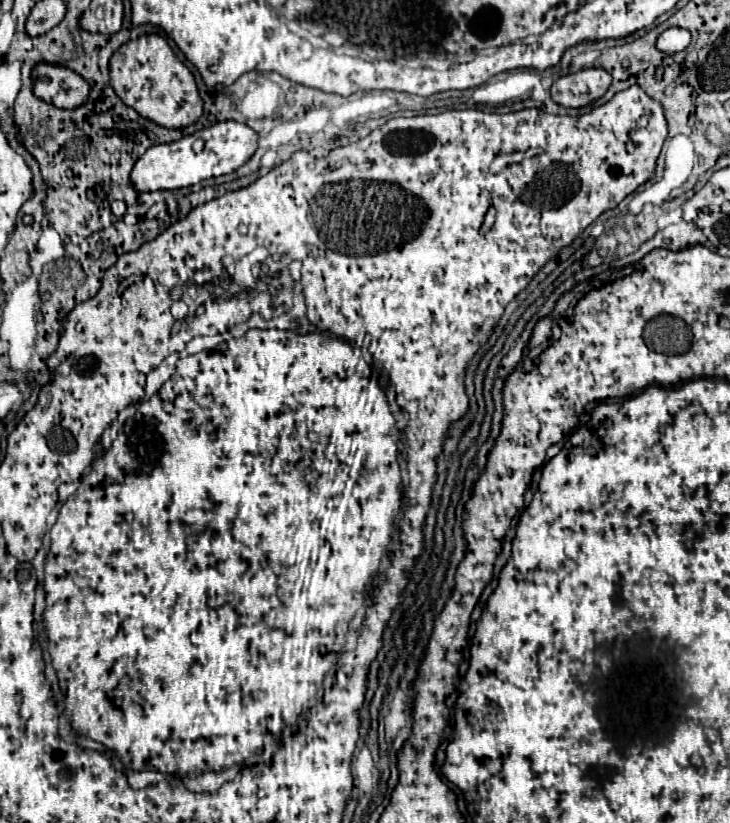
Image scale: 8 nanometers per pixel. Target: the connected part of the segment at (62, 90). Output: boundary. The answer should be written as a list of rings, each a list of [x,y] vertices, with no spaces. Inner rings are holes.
[[[37,64],[33,70],[33,92],[57,108],[79,108],[89,98],[89,84],[73,70],[53,64]]]

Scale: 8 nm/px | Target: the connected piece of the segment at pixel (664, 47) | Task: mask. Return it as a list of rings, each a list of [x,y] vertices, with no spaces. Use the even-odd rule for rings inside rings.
[[[669,28],[657,38],[657,48],[665,54],[677,54],[691,42],[691,34],[685,28]]]

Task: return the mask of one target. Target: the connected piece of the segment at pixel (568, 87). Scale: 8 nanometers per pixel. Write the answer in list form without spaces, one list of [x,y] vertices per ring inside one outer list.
[[[587,68],[561,76],[551,86],[553,102],[567,108],[583,108],[601,98],[611,84],[611,76],[601,68]]]

